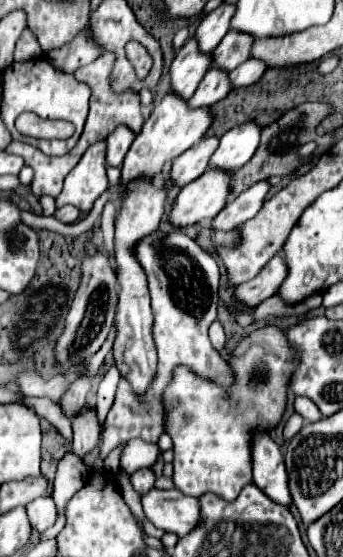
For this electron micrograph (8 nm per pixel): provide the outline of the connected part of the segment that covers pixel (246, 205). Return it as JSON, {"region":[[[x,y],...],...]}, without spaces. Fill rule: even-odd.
{"region":[[[261,181],[261,183],[255,183],[253,187],[249,187],[247,191],[243,191],[241,195],[237,195],[235,199],[231,199],[223,207],[223,211],[211,221],[211,229],[213,231],[231,231],[239,223],[245,223],[251,217],[255,217],[259,213],[259,209],[263,207],[263,199],[265,199],[269,187],[271,185],[267,181]]]}

